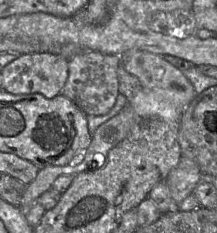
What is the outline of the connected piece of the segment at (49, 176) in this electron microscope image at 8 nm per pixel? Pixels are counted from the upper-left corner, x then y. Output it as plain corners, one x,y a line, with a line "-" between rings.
145,50
128,51
122,55
121,64
126,71
137,77
141,89
122,109
122,111
101,124
92,135
91,144
79,159
73,164
65,166
49,166
39,170
36,178
26,186
20,210
26,215
32,205
46,191
52,188
55,179
61,175
75,176
87,170
94,170
104,166
109,151
124,140
136,124
141,124
150,118
160,118
166,122
180,121
191,101
197,96
192,83
185,74
170,64
159,54

